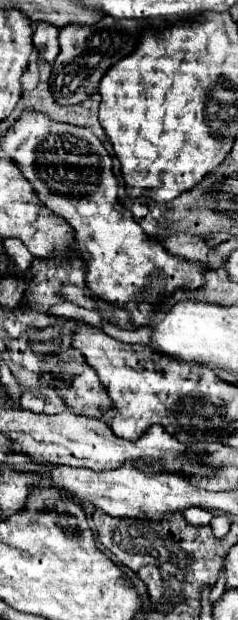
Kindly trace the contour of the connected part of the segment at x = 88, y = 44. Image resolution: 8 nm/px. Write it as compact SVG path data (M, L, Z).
M102 17L94 25L66 25L60 29L60 53L52 63L52 77L50 77L50 91L60 105L76 105L88 99L102 79L102 75L134 51L138 37L146 29L162 31L166 19L152 19L152 21L114 21L114 17Z

